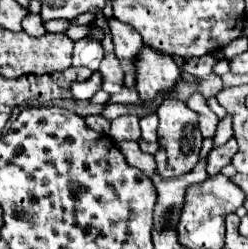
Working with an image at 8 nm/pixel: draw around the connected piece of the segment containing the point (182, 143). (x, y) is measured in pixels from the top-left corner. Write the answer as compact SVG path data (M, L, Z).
M165 100L159 110L159 150L155 154L157 160L157 172L161 176L173 178L173 176L181 176L187 174L197 162L199 162L199 150L201 150L201 132L199 132L199 124L197 124L197 114L187 108L185 102L179 100Z

